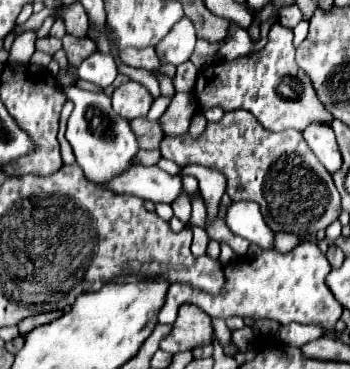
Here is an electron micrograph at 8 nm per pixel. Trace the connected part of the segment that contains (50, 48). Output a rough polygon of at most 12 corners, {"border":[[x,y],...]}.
{"border":[[39,38],[35,48],[53,56],[61,50],[61,40]]}

